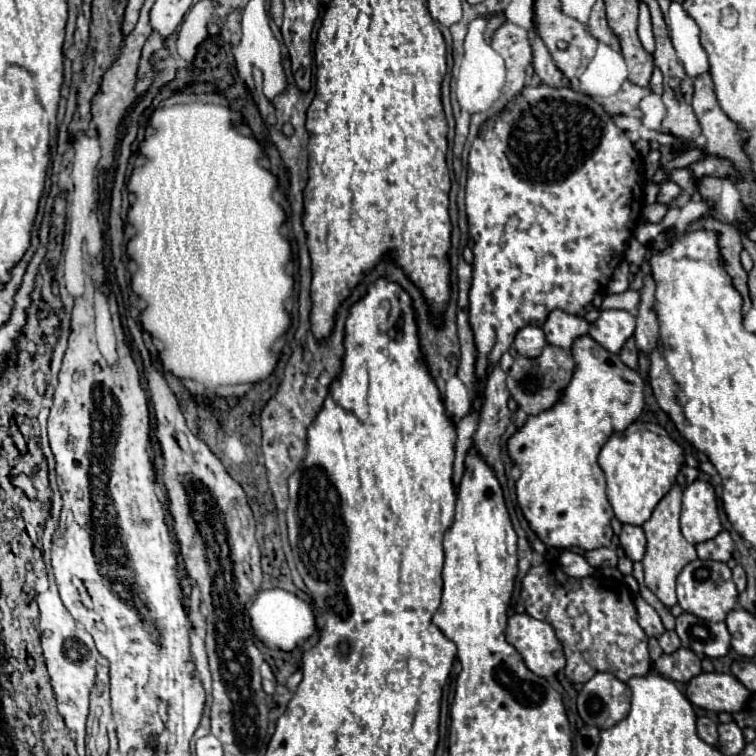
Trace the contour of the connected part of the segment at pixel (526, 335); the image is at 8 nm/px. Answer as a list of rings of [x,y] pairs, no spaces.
[[[526,326],[526,328],[522,328],[516,334],[514,346],[516,346],[516,350],[518,350],[520,356],[526,356],[526,358],[540,356],[542,348],[546,346],[546,338],[544,338],[542,328],[538,328],[538,326]]]

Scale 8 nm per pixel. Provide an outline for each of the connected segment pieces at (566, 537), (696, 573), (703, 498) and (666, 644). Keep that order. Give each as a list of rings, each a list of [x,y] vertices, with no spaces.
[[[578,336],[570,350],[574,358],[574,374],[562,392],[562,398],[550,408],[536,416],[528,416],[526,424],[520,426],[508,438],[508,454],[520,468],[520,478],[516,480],[516,498],[518,506],[528,520],[530,528],[536,536],[546,544],[562,550],[578,548],[578,550],[594,550],[602,546],[610,546],[614,536],[610,520],[614,512],[606,498],[606,480],[604,472],[598,466],[598,452],[602,444],[606,444],[610,432],[622,430],[630,426],[644,410],[644,382],[636,370],[622,364],[618,354],[606,352],[598,342],[590,336]]]
[[[694,560],[682,568],[676,580],[678,604],[684,612],[690,612],[708,622],[724,622],[730,610],[734,610],[738,600],[738,590],[732,582],[732,572],[724,562],[714,560]]]
[[[694,480],[686,486],[682,498],[680,528],[690,544],[706,542],[722,530],[716,492],[710,482]]]
[[[664,632],[660,638],[658,638],[658,642],[660,642],[660,648],[664,650],[664,654],[672,654],[672,652],[676,652],[678,648],[680,648],[680,638],[676,636],[676,632]]]

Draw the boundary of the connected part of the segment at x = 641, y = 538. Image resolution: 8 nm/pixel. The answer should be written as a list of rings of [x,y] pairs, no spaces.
[[[624,524],[622,526],[622,532],[620,532],[620,546],[624,548],[626,556],[632,562],[642,560],[642,556],[646,552],[646,536],[644,536],[644,530],[640,526]]]

